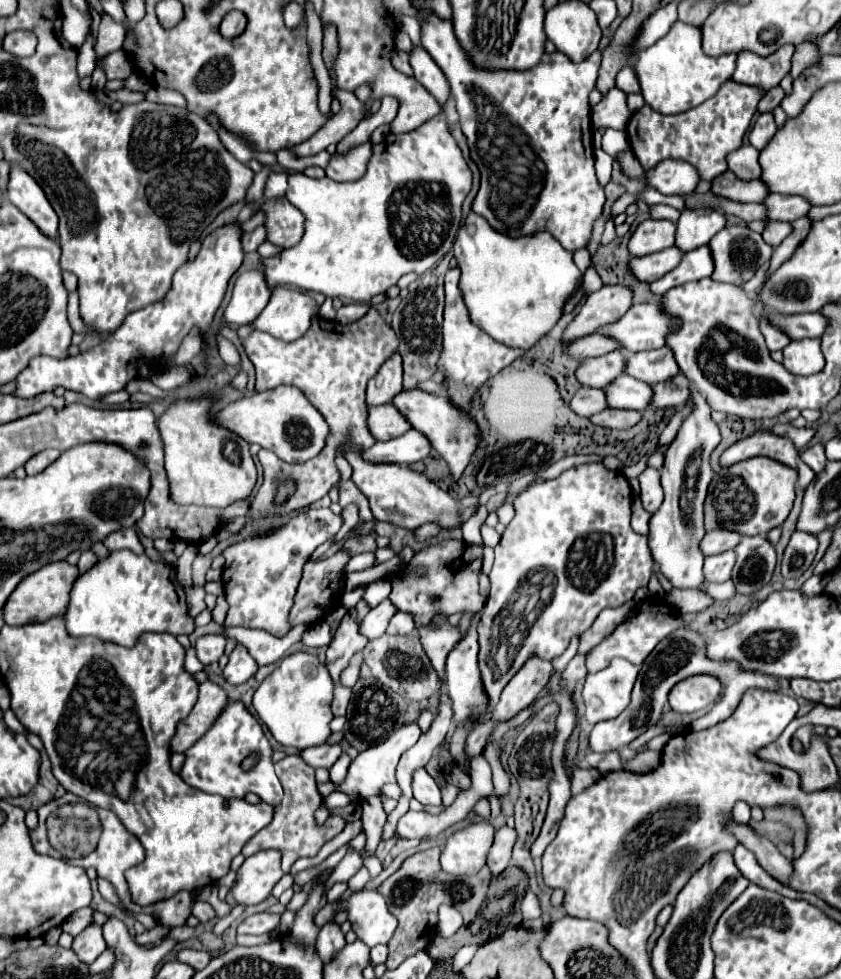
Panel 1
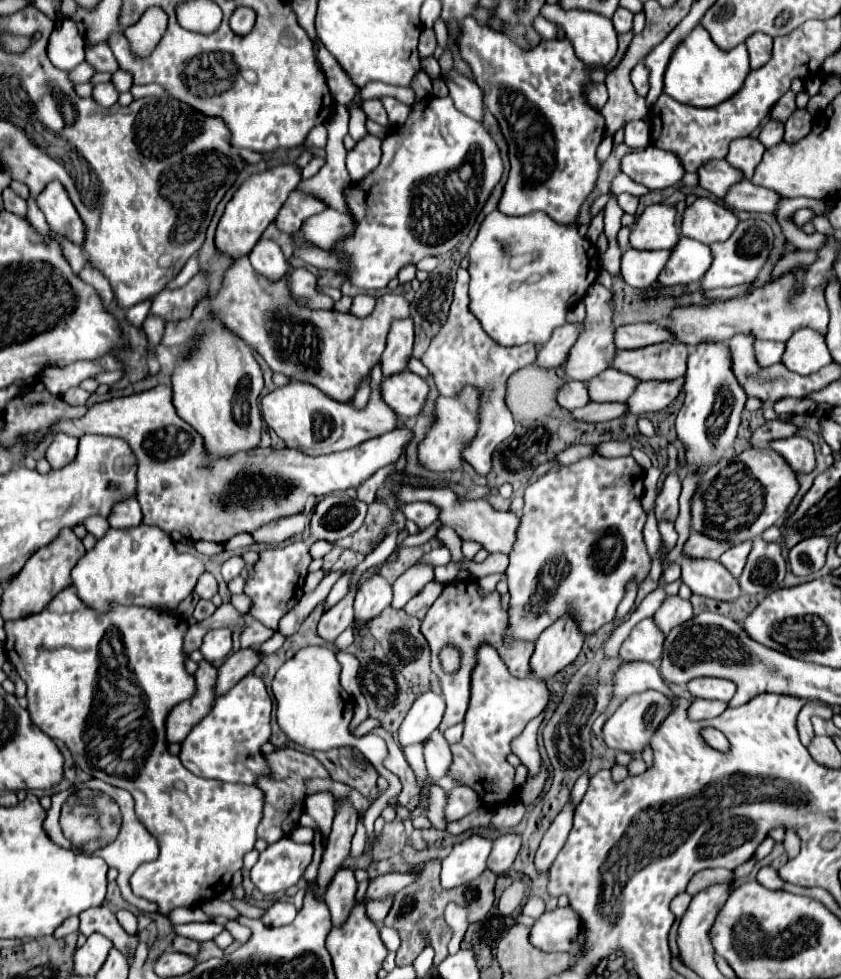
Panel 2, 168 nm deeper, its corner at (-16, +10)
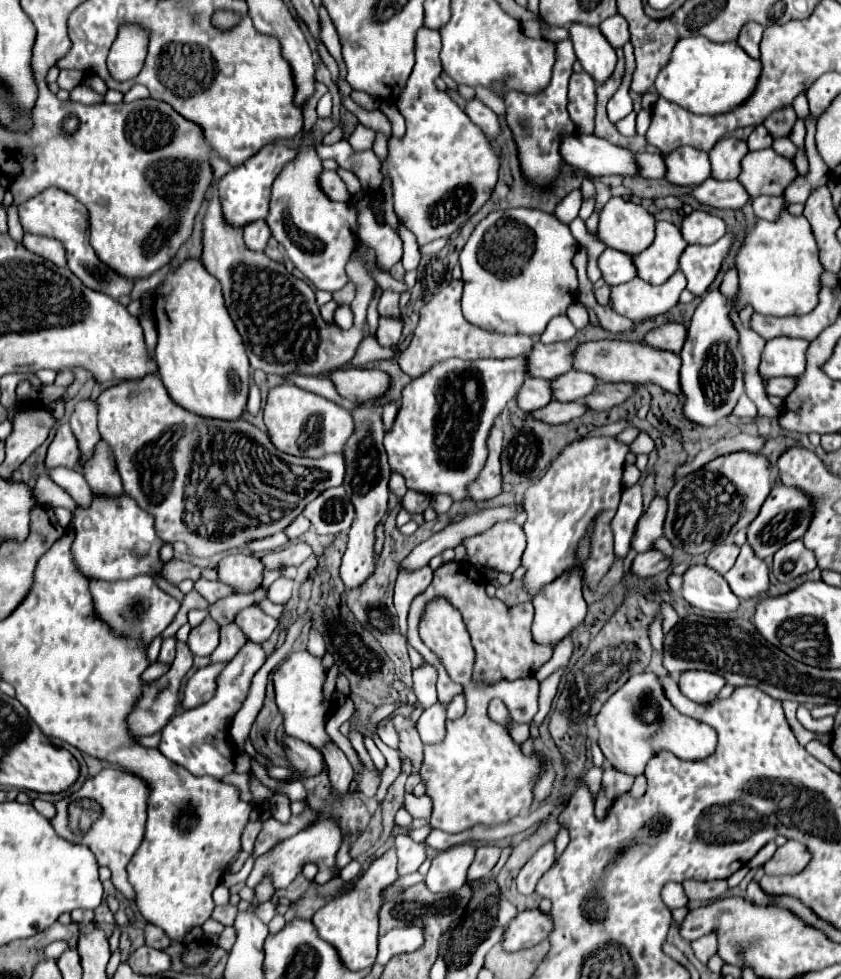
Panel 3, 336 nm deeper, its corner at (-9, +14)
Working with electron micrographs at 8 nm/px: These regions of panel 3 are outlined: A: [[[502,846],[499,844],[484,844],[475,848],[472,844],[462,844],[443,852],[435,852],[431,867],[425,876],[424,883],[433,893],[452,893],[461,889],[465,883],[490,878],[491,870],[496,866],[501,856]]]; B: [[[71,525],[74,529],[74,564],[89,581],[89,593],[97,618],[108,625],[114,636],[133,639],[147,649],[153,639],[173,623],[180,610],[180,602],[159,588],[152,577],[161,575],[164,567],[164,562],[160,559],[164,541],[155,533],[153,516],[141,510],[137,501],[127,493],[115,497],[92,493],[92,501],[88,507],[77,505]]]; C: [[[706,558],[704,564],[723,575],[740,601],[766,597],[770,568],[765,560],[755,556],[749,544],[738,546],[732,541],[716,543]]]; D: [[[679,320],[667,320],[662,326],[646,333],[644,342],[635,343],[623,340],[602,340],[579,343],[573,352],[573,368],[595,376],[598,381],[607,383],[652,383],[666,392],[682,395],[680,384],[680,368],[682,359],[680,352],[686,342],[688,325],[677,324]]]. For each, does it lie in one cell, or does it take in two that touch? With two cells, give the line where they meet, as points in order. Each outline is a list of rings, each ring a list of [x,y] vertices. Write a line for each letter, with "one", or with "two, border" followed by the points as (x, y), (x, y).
A: two, border (476, 849), (466, 871), (466, 882)
B: two, border (151, 576), (137, 574), (126, 579), (88, 579)
C: two, border (740, 546), (733, 565), (723, 575)
D: two, border (643, 343), (659, 350), (667, 349), (679, 355)

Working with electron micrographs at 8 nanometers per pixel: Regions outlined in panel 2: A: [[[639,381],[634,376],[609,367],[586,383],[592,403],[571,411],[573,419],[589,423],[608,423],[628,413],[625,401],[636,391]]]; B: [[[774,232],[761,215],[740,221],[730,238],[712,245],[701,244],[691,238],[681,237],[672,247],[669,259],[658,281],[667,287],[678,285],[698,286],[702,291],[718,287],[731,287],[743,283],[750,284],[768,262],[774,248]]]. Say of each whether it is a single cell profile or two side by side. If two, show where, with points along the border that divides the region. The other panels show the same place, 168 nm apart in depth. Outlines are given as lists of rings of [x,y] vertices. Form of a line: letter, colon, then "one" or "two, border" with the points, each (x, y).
A: two, border (592, 401), (608, 401), (624, 403)
B: two, border (710, 245), (712, 253), (711, 264), (700, 278), (697, 283), (698, 285)

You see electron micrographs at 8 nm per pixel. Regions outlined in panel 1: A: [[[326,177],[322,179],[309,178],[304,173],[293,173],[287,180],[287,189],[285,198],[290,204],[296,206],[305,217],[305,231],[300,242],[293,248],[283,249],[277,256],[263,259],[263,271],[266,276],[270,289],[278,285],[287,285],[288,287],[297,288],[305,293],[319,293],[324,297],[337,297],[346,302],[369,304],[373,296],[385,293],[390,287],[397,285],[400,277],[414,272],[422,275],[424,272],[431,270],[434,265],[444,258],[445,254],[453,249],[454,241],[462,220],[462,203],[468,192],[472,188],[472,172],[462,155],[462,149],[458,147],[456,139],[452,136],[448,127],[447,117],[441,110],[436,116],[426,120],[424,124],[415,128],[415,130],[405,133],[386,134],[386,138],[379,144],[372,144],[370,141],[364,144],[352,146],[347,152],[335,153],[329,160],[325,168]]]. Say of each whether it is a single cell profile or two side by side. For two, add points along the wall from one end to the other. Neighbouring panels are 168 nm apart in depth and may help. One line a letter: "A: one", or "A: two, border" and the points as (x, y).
A: two, border (372, 144), (371, 154), (362, 175), (346, 181), (338, 181), (326, 177)

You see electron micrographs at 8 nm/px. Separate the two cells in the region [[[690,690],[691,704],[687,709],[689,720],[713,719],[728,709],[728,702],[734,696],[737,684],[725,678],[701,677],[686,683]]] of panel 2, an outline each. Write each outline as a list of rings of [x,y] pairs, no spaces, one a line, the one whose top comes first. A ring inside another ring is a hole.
[[[701,677],[690,680],[686,683],[685,689],[690,690],[690,698],[718,700],[729,702],[734,696],[737,684],[725,678]]]
[[[692,699],[687,709],[689,720],[699,721],[703,719],[713,719],[728,709],[727,702],[718,700]]]

